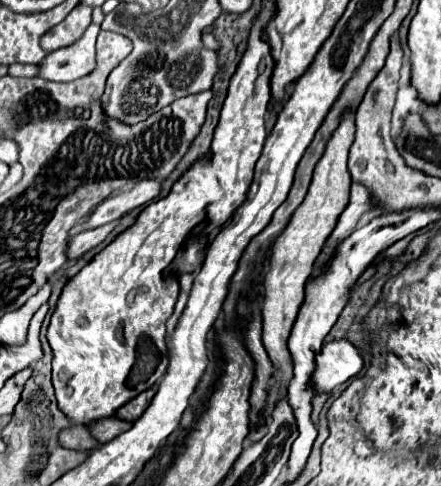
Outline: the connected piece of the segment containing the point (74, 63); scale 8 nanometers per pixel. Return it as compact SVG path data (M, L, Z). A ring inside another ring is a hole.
M91 23L85 36L71 44L71 48L61 48L51 52L51 56L41 64L41 78L53 82L73 82L95 70L96 39L101 27Z

